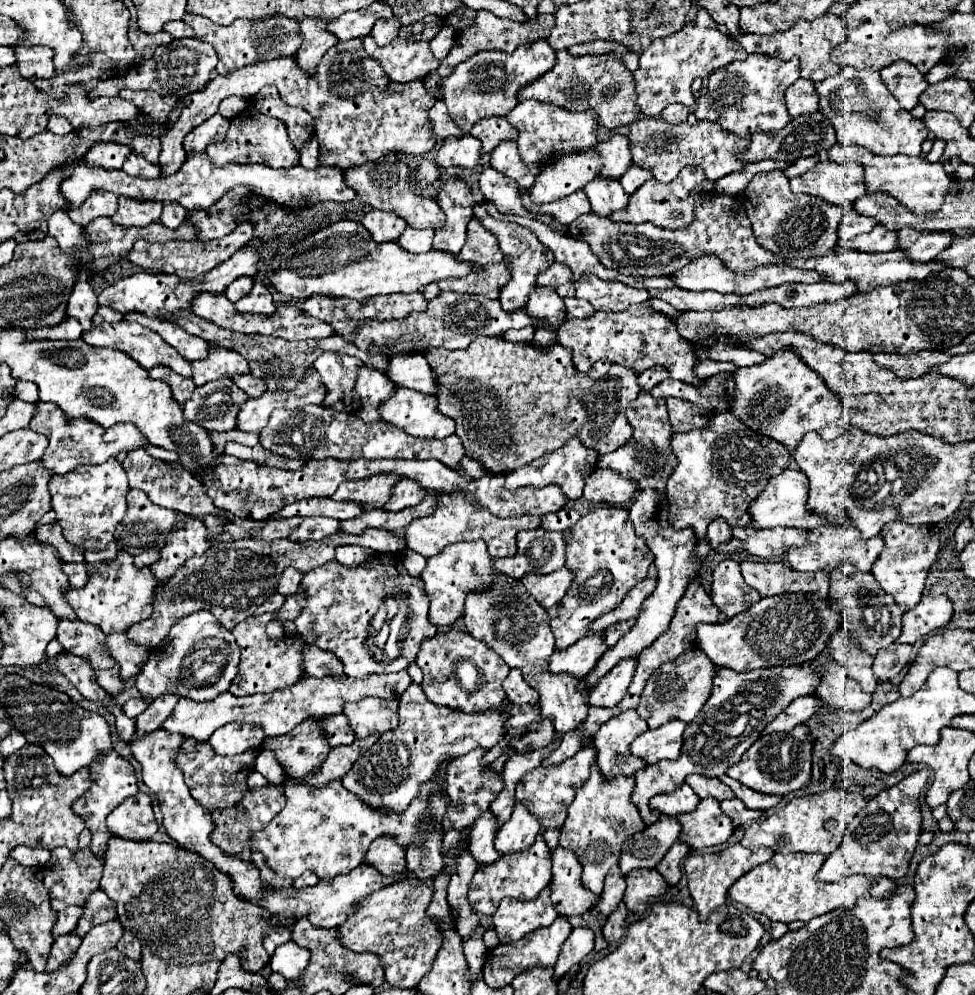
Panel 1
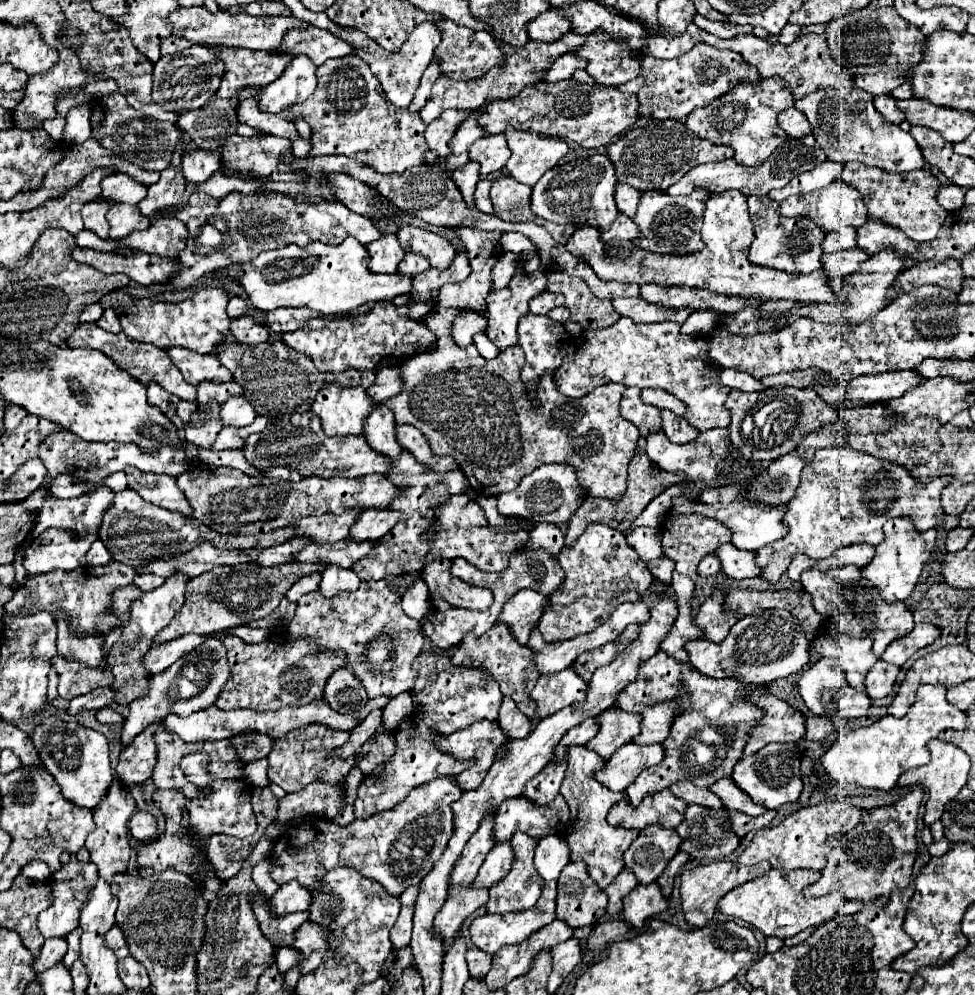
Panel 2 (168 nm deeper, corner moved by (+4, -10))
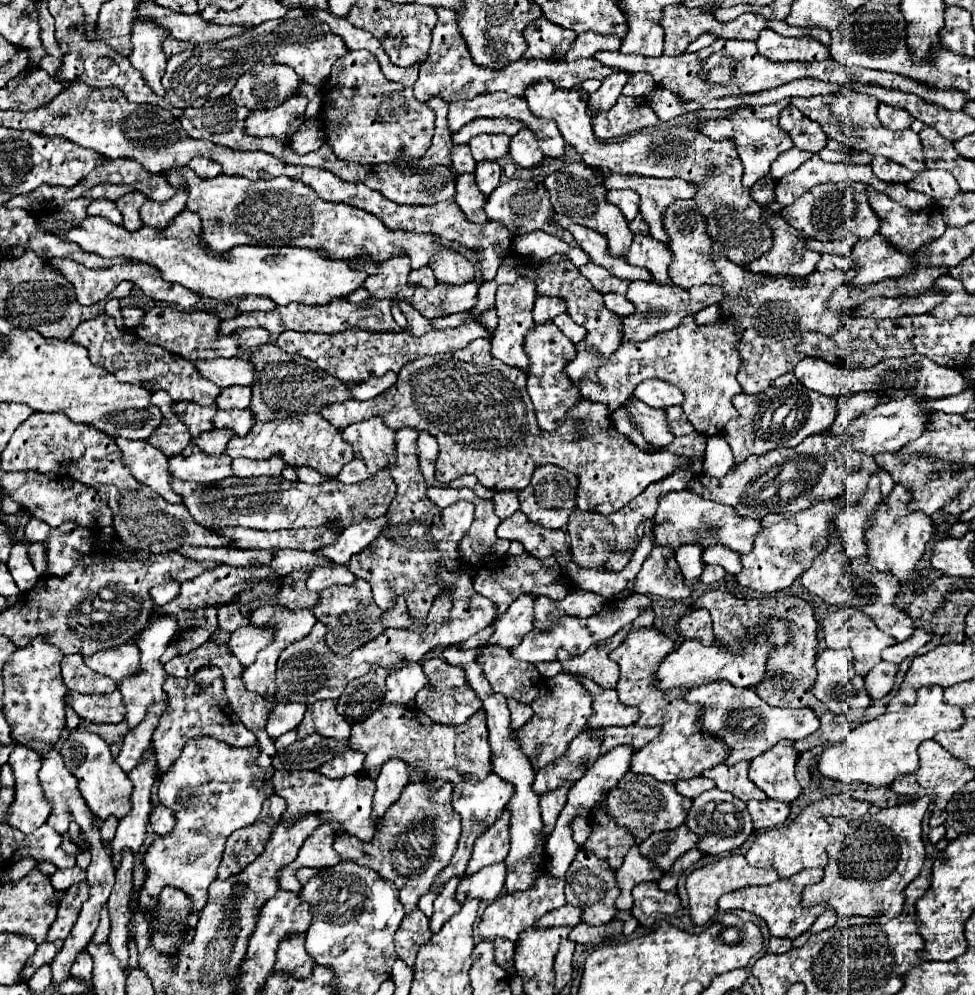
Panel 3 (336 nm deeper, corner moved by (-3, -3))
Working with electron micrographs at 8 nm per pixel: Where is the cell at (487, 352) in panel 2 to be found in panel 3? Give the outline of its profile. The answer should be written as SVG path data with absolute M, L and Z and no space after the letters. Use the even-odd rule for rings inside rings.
M468 321L468 325L460 325L456 329L444 329L444 331L428 331L420 337L412 337L412 333L400 331L400 333L368 333L366 329L346 329L340 333L292 333L284 331L278 337L278 347L282 351L288 351L292 355L302 355L310 361L316 361L320 369L330 373L332 377L340 381L366 381L370 377L380 377L386 371L398 373L402 365L408 361L414 361L422 355L436 355L436 353L448 353L466 347L472 339L484 337L492 339L492 333L488 327L478 325L480 321Z

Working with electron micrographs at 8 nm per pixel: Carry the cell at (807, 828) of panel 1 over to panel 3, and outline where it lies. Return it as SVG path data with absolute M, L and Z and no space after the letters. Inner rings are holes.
M830 795L824 797L812 805L808 805L792 823L764 831L762 835L756 837L752 847L746 853L746 859L752 867L774 867L780 877L792 877L794 873L806 869L806 867L826 867L828 855L826 855L826 817L848 817L848 819L858 819L870 809L870 803L858 801L846 795Z

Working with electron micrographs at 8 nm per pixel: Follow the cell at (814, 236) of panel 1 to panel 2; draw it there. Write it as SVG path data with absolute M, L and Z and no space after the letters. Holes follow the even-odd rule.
M749 196L749 218L755 228L755 240L749 248L749 262L763 268L793 272L793 274L811 274L821 268L821 242L825 232L817 230L817 224L805 218L783 218L779 216L779 204L773 204L769 196L755 198Z

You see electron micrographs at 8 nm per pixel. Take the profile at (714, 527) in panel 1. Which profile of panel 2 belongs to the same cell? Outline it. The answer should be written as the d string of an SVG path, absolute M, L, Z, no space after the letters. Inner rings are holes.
M709 554L705 560L701 560L701 564L697 568L697 574L703 576L703 578L709 578L709 576L715 576L719 570L721 570L721 564L719 564L717 556Z

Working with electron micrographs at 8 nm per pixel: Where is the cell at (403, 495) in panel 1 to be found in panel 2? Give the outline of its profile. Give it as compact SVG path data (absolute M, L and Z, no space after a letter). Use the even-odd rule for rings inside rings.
M373 508L359 512L355 524L349 530L349 536L345 540L353 540L353 542L373 542L383 538L395 524L397 524L399 516L397 512L389 512L387 508L377 512Z

